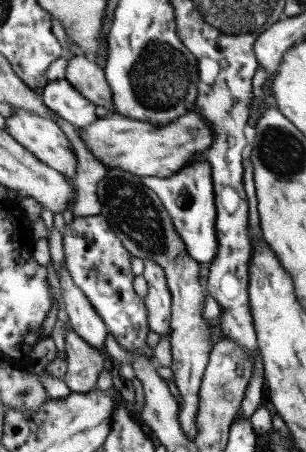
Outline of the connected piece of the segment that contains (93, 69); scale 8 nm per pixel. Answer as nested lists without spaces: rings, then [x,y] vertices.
[[[83,54],[72,56],[66,66],[65,78],[91,102],[110,109],[110,114],[116,112],[106,72],[92,58],[88,59]]]

